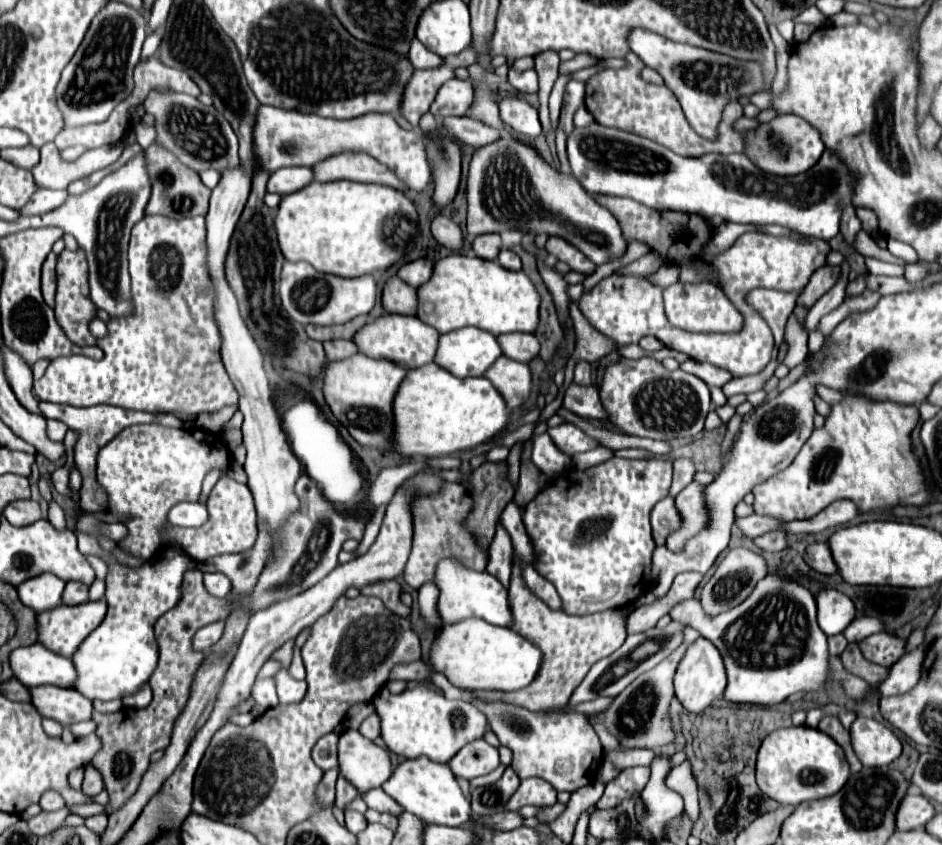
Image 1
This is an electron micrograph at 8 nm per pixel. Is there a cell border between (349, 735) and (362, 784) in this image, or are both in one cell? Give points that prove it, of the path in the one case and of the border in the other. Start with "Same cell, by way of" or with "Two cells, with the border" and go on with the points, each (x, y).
Same cell, by way of (359, 748)

